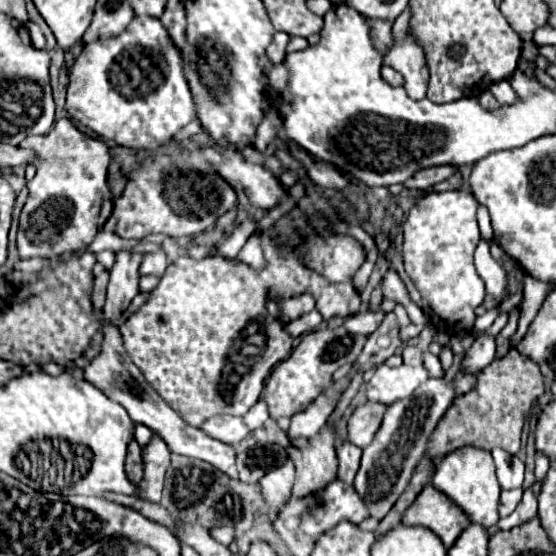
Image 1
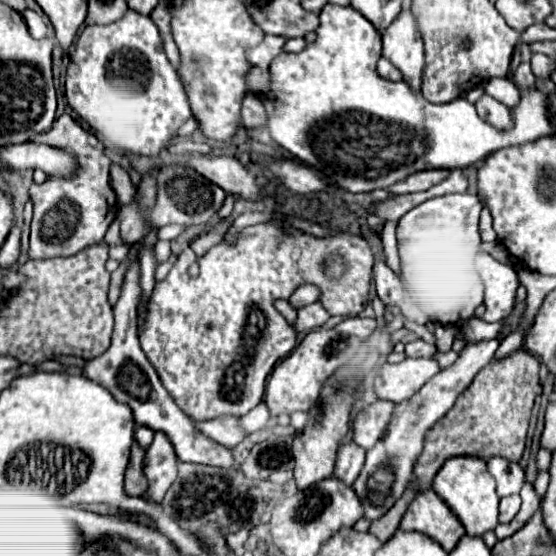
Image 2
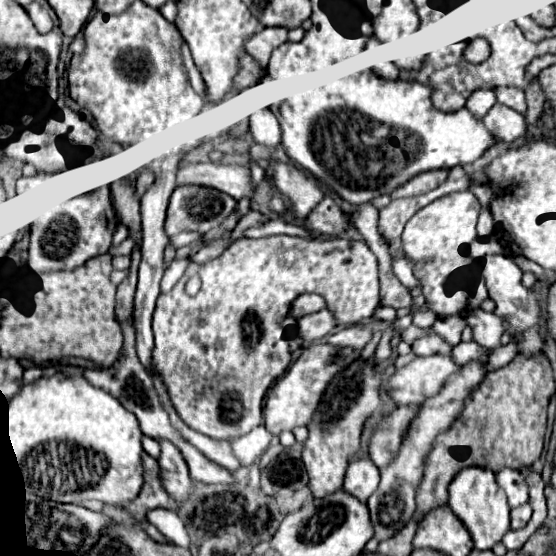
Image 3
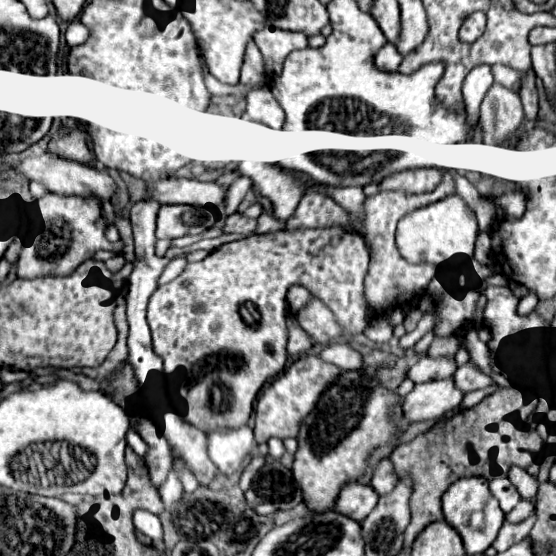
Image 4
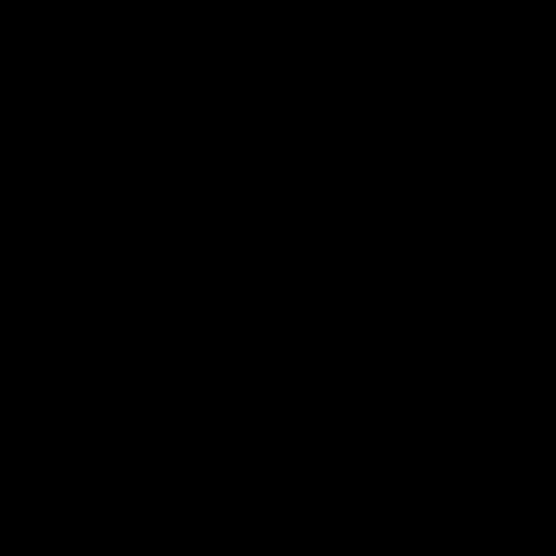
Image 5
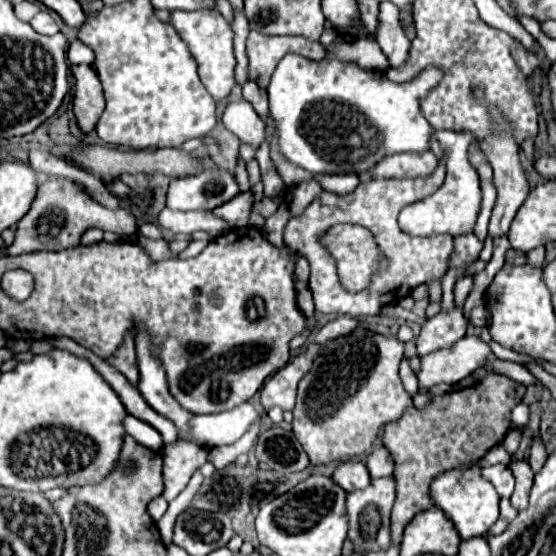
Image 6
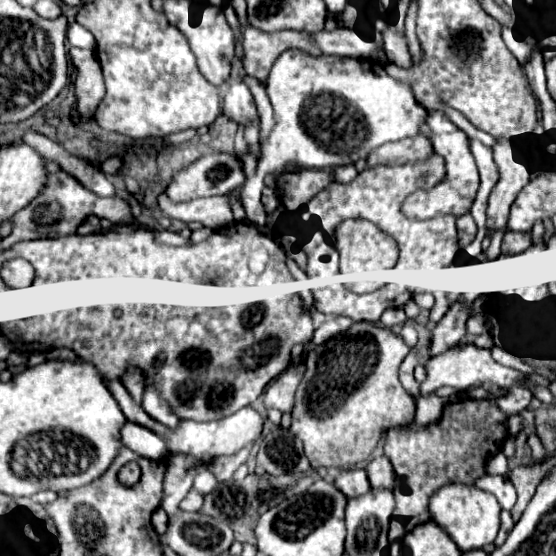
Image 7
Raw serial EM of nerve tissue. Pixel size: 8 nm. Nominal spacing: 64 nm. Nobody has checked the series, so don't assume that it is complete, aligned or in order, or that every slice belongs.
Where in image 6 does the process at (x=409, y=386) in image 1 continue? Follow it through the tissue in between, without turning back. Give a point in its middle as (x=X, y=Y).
(x=448, y=366)

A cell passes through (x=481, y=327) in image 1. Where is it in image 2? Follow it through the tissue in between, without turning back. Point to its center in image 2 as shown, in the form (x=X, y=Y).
(x=501, y=281)

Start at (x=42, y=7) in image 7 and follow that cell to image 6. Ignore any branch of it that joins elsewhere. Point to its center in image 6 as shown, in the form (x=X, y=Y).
(x=42, y=22)

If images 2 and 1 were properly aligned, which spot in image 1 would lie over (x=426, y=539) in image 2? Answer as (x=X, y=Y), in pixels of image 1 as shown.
(x=427, y=537)

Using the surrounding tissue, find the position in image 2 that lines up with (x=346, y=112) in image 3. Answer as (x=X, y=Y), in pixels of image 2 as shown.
(x=346, y=109)

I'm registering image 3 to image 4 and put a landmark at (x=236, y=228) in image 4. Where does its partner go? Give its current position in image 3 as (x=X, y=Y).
(x=252, y=221)

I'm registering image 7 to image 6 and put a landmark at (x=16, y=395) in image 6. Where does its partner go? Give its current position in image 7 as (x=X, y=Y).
(x=17, y=404)

